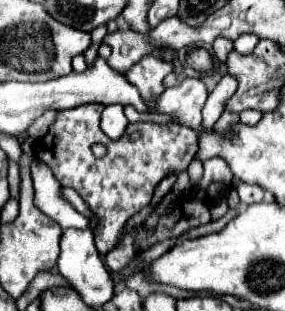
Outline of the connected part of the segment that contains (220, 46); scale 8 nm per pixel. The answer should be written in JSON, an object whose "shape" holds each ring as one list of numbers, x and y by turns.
{"shape":[[216,39,214,45,212,45,212,49,214,49,216,59,218,59,220,63,224,63,226,57,228,57,228,53,232,51,232,41,228,41,228,39]]}

